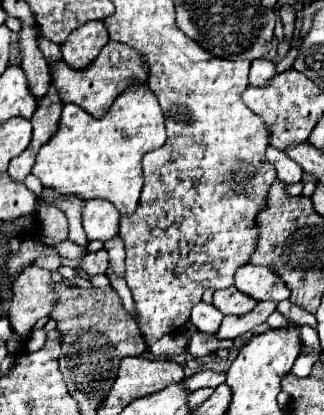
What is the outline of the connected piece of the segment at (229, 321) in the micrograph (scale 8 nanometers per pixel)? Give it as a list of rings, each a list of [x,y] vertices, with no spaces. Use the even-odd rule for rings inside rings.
[[[264,301],[264,303],[258,303],[254,307],[254,311],[242,315],[242,317],[236,317],[236,315],[226,315],[222,319],[222,325],[220,329],[216,331],[216,337],[218,339],[236,339],[248,331],[252,331],[254,327],[262,325],[276,309],[276,303],[270,303],[270,301]]]

